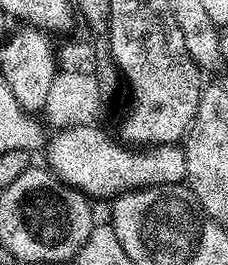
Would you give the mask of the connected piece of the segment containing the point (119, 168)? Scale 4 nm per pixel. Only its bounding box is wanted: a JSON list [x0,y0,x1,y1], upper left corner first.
[44,123,186,199]

